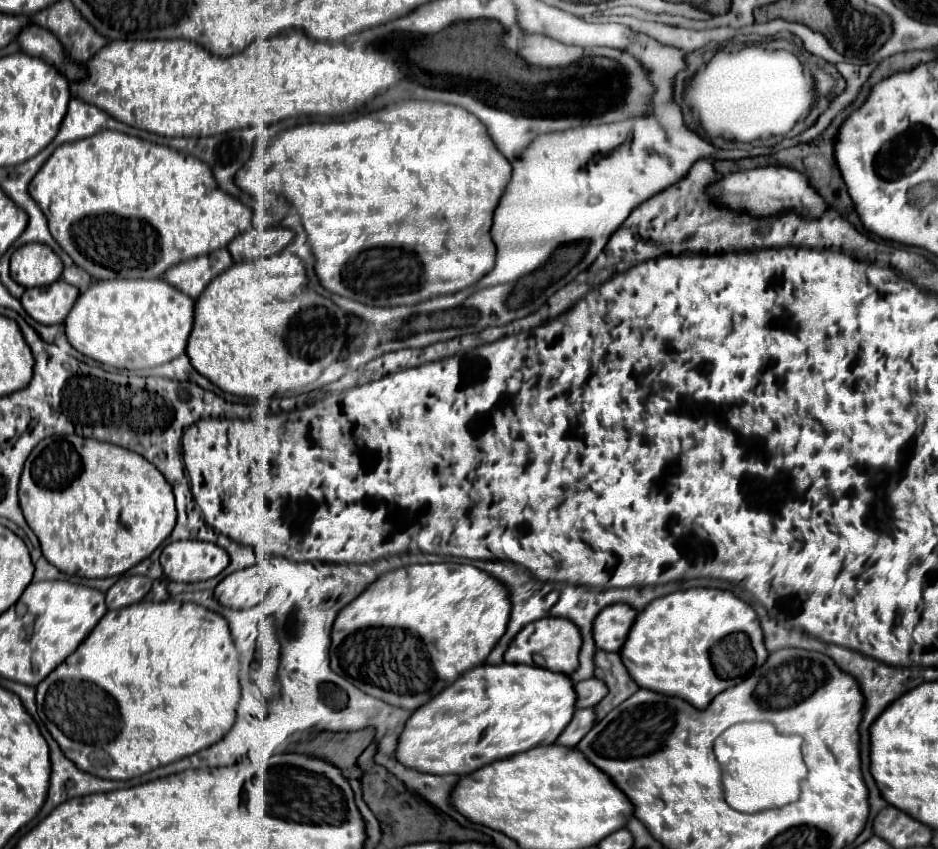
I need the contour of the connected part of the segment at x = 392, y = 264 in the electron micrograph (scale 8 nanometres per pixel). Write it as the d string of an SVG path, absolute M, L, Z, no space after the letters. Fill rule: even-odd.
M411 99L345 123L307 123L291 127L279 133L267 147L255 147L253 157L235 175L235 183L253 197L263 197L273 191L285 197L295 207L309 235L313 255L317 259L315 273L327 291L349 297L365 305L417 305L439 295L449 295L473 287L481 277L485 277L495 267L495 245L491 241L489 229L493 211L511 179L511 173L513 173L511 163L503 157L503 153L499 153L499 149L487 135L487 127L475 115L447 103Z

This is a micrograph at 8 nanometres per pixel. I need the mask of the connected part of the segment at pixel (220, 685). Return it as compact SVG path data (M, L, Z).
M141 601L141 603L135 603L127 609L107 611L105 617L91 631L87 641L37 685L37 705L39 705L41 715L47 721L45 725L47 725L49 733L55 737L55 741L61 745L63 753L79 769L93 773L97 777L103 777L103 779L127 781L127 779L145 775L157 767L163 767L163 765L169 765L169 763L179 761L183 757L189 757L201 749L207 749L209 745L217 743L223 735L227 735L237 719L237 707L239 707L239 699L241 699L239 669L241 669L241 655L239 655L239 649L233 641L229 621L225 617L221 617L219 613L211 613L209 609L205 609L197 603L181 603L181 607L177 607L177 611L175 611L175 601L163 601L163 603Z

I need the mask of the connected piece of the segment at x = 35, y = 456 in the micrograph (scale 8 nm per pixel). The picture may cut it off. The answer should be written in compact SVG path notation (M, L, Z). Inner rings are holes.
M51 435L47 439L43 439L31 451L29 459L25 461L25 469L23 469L21 483L19 483L19 501L21 501L21 509L23 509L23 515L29 523L29 527L39 537L41 551L43 551L45 559L63 573L79 575L79 577L87 577L87 579L123 575L131 567L139 565L143 559L147 559L171 535L171 529L175 527L175 519L177 519L175 497L173 497L173 491L171 491L171 485L167 483L167 479L161 475L161 471L155 465L151 465L147 459L143 459L141 455L137 455L129 449L123 449L123 447L111 445L111 443L103 443L103 441L97 441L97 439L87 439L87 437L81 437L81 435L73 435L73 437L71 435Z

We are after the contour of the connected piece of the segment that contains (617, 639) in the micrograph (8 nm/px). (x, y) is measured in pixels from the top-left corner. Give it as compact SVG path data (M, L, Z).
M615 603L603 609L603 613L595 617L595 629L593 629L595 645L603 651L619 651L627 641L635 617L637 611L625 603Z

